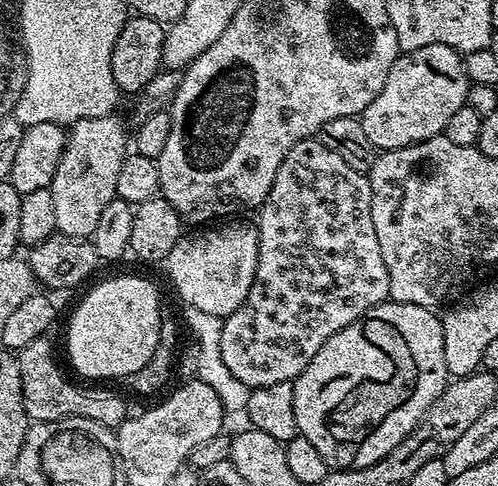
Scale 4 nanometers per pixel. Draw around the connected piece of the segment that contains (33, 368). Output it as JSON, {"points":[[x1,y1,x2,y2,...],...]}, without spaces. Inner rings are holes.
{"points":[[50,338,29,341,17,353,21,369,21,389,23,404,27,410,28,420,44,423,45,421,61,421,73,417,85,417,89,421,97,421,106,427,117,429,129,417,127,403,115,391,98,391,98,386,83,385,78,387,63,376,59,363,55,360,55,347]]}

